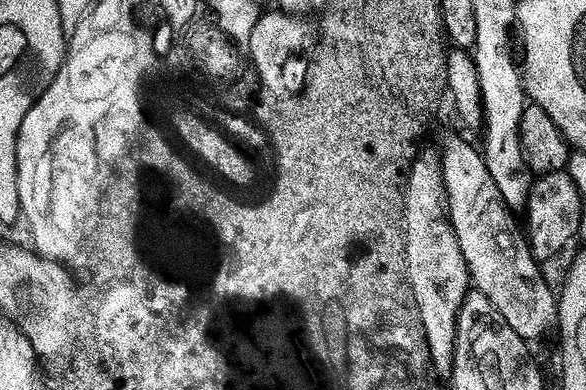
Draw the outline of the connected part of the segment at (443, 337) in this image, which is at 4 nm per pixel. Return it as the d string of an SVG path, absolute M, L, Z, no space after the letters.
M436 155L421 156L410 163L405 182L405 277L413 291L413 304L419 310L425 328L429 359L434 365L448 365L453 353L453 338L457 333L457 314L465 293L470 291L469 271L463 262L459 242L453 233L445 207L445 187L441 182L441 167Z

